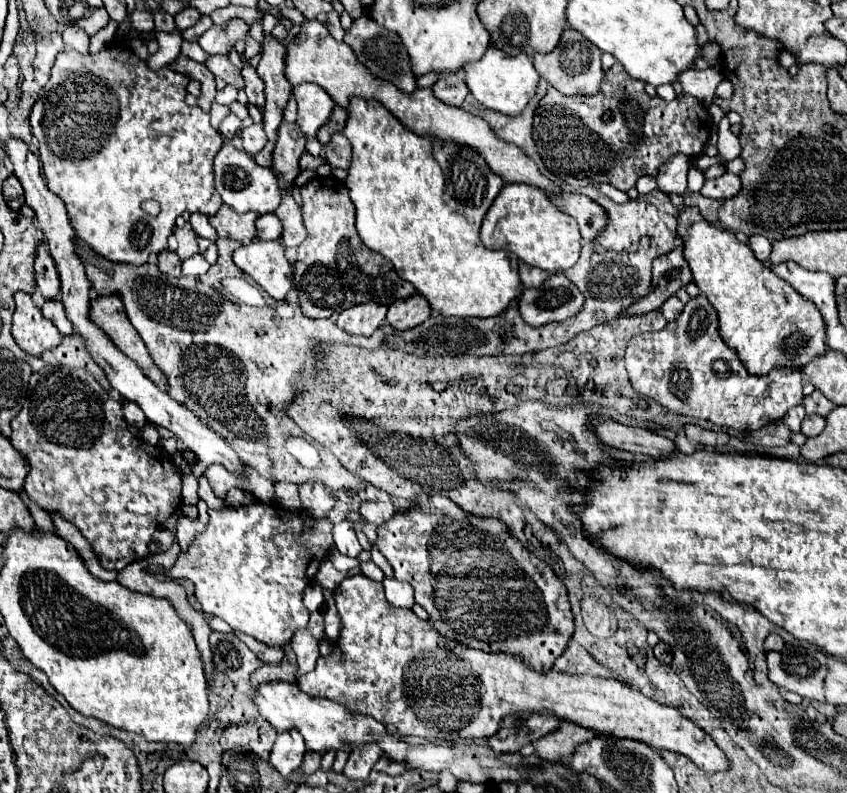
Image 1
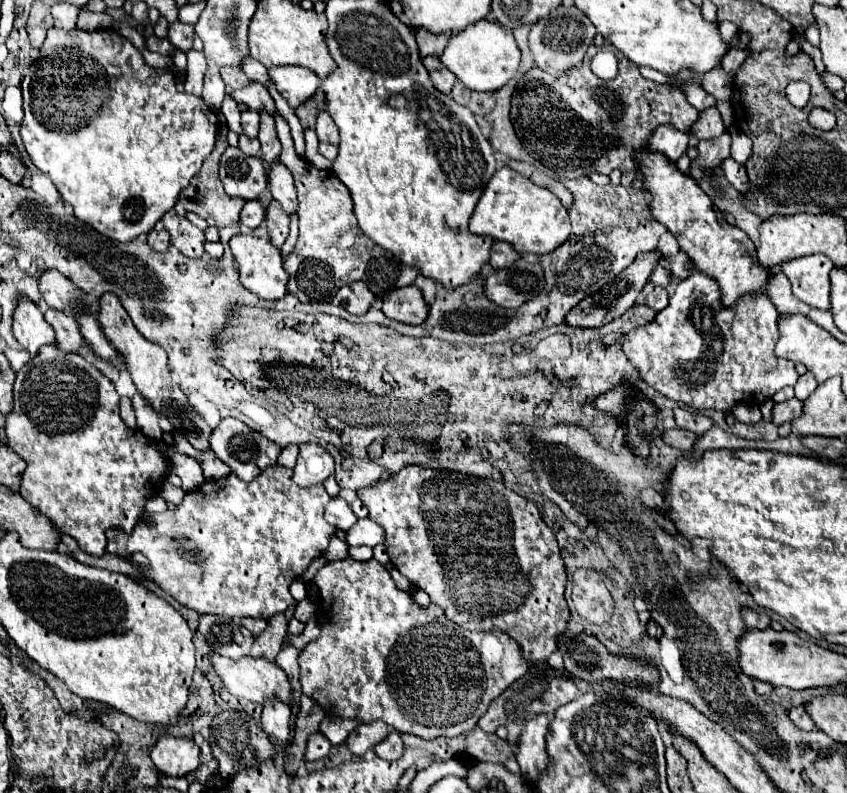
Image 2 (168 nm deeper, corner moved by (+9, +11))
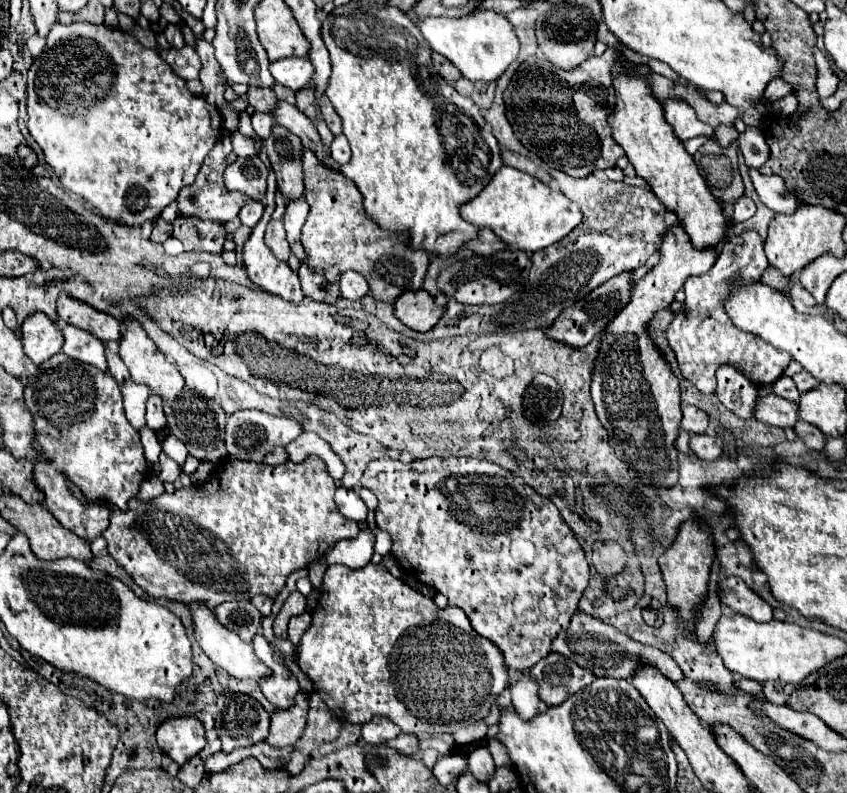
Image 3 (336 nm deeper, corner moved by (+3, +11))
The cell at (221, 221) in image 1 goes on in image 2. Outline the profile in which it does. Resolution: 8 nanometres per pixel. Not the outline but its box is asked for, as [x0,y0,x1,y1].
[180,128,244,228]

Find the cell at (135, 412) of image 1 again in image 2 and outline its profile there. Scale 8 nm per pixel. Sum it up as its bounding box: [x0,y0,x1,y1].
[132,394,163,440]

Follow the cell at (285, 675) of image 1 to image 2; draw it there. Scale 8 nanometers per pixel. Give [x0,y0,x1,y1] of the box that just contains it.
[250,610,292,662]

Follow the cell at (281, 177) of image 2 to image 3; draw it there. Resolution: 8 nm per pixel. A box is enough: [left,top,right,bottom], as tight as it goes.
[284,198,308,262]

